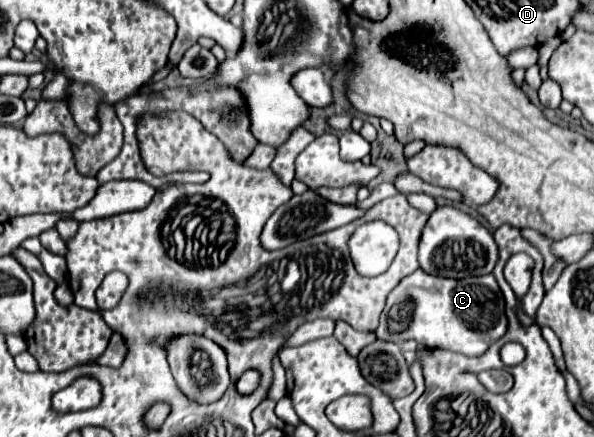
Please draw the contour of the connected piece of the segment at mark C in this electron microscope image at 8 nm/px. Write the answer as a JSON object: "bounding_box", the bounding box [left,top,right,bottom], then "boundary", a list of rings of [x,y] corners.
{"bounding_box":[375,269,505,357],"boundary":[[[417,269],[387,295],[375,333],[381,341],[401,343],[415,339],[419,345],[431,349],[449,349],[467,357],[477,357],[483,355],[499,337],[503,337],[505,331],[505,301],[491,273],[483,277],[445,279]]]}

